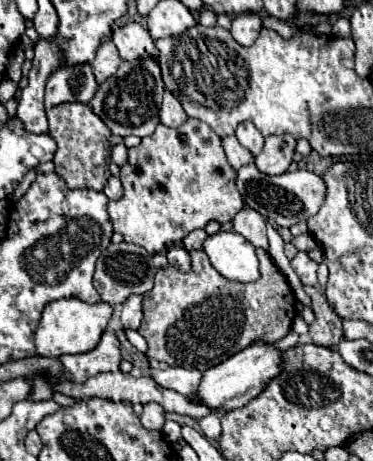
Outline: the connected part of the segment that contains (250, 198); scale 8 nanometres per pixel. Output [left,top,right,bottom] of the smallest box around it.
[236,164,326,228]

